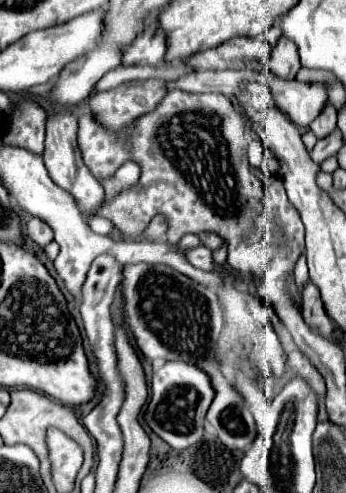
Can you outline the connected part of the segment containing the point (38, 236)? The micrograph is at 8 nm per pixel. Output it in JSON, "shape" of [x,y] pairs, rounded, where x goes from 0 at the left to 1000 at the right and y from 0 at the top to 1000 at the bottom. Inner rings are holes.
{"shape":[[[92,442],[92,446],[81,450],[81,479],[87,479],[104,495],[116,495],[121,503],[156,487],[150,462],[145,462],[133,450],[121,450],[116,442]]]}

